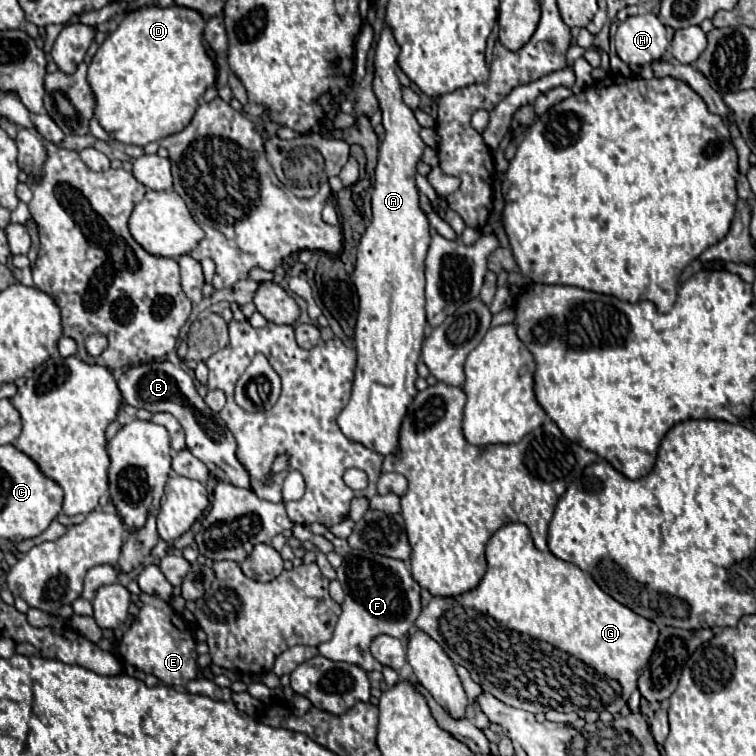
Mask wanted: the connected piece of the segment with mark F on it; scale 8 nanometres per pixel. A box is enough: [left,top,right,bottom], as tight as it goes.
[319,550,421,670]

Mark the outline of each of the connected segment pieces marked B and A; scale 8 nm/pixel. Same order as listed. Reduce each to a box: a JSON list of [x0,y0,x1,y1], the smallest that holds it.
[[117,362,251,488],[337,26,431,456]]

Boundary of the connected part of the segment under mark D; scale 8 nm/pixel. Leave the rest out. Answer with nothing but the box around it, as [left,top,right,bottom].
[87,6,215,146]

